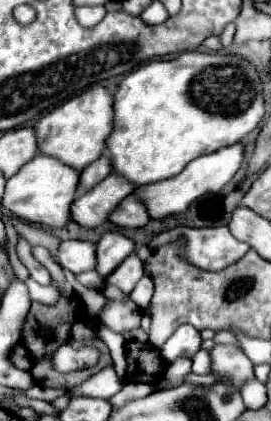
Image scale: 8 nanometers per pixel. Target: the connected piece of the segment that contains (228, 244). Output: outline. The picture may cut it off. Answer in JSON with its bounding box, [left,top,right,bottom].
[148,227,250,271]

